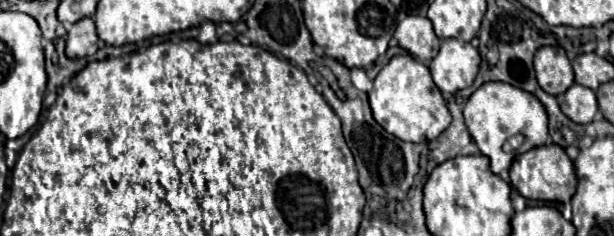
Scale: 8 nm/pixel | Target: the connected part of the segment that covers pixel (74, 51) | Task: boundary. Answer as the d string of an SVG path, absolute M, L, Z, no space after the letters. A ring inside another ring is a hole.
M84 17L84 19L76 21L68 29L66 55L70 59L90 57L90 55L94 55L98 51L98 47L100 47L100 39L96 35L96 27L94 27L94 19L92 17Z

